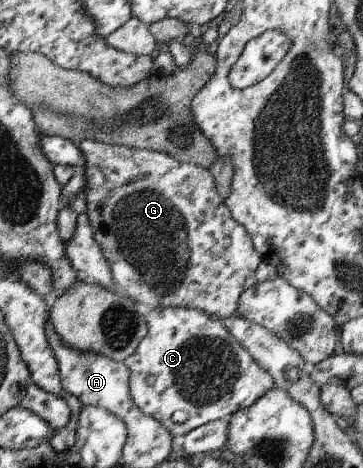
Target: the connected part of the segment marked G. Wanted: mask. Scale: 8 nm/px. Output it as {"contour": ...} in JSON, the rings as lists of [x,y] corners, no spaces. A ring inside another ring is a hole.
{"contour":[[[84,139],[79,143],[82,161],[85,165],[84,178],[86,184],[83,189],[90,224],[92,225],[95,241],[100,245],[104,258],[112,269],[112,285],[116,291],[126,293],[136,301],[145,303],[149,310],[156,307],[183,306],[197,308],[207,312],[220,320],[225,320],[237,313],[239,296],[248,287],[255,285],[256,269],[262,262],[262,255],[252,242],[249,232],[232,218],[229,208],[224,204],[224,199],[218,194],[216,183],[211,172],[204,167],[182,162],[169,154],[137,148],[128,148],[119,144],[106,144],[97,140]]]}

